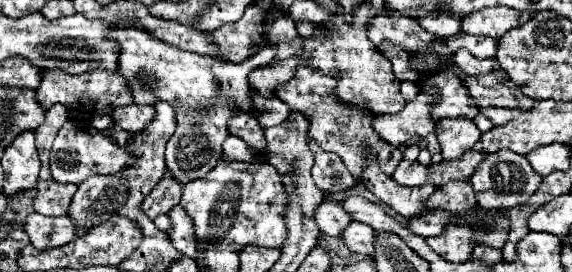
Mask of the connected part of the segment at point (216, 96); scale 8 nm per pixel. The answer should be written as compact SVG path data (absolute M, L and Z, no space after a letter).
M135 28L117 30L113 38L121 44L121 76L125 76L125 80L133 84L137 104L155 104L161 100L171 104L175 110L177 130L171 136L165 150L167 170L181 184L205 176L221 156L221 146L229 136L227 122L233 116L237 116L237 108L241 108L241 112L249 116L259 116L253 110L255 92L247 82L247 74L253 68L273 60L277 48L265 46L261 52L247 58L245 62L233 64L227 60L213 60L211 56L201 56L185 52L181 48L173 48Z

